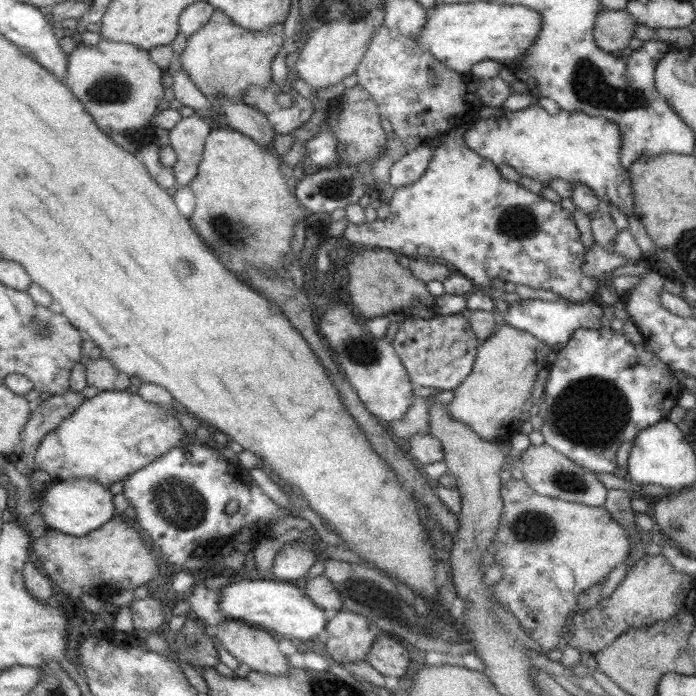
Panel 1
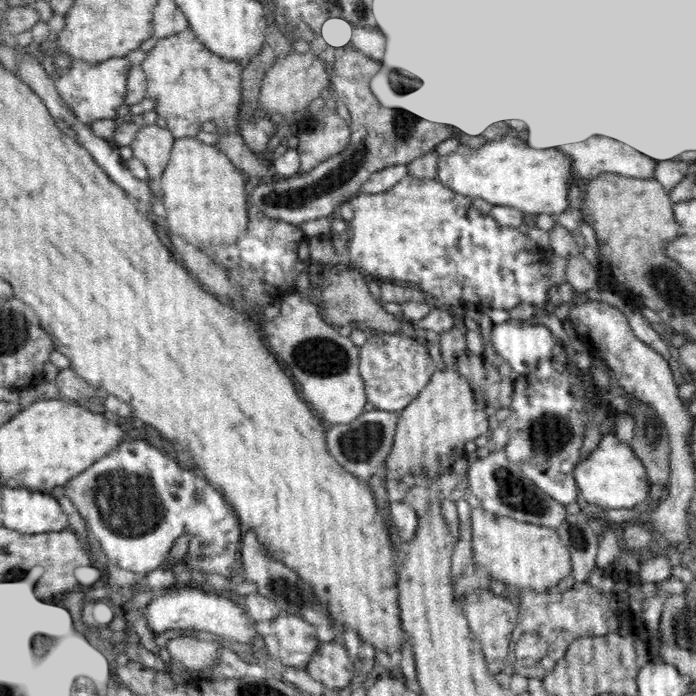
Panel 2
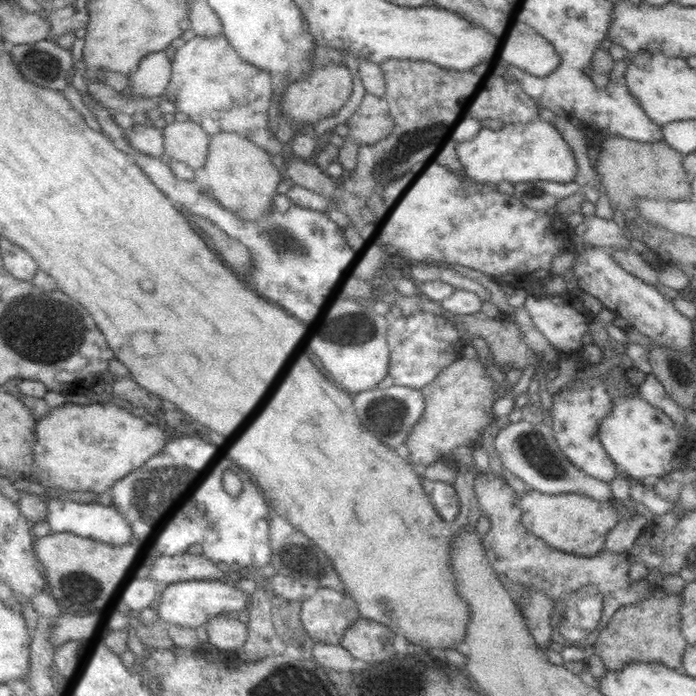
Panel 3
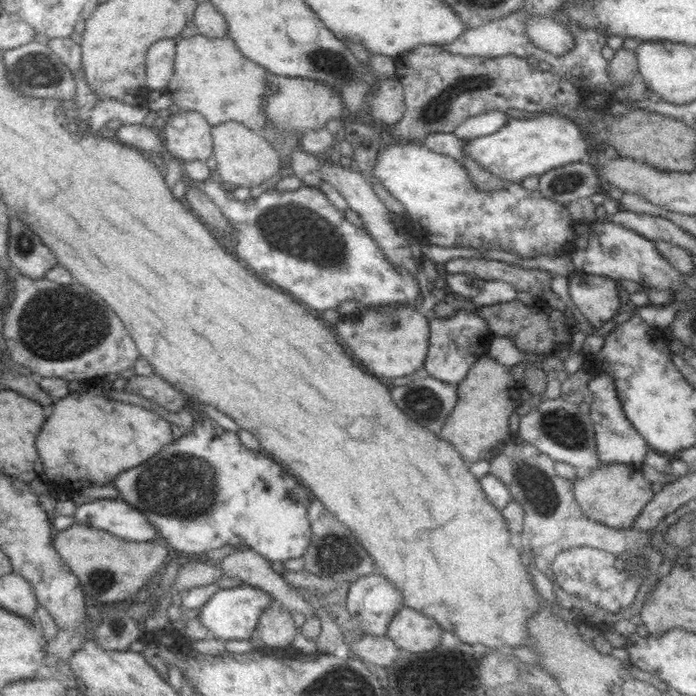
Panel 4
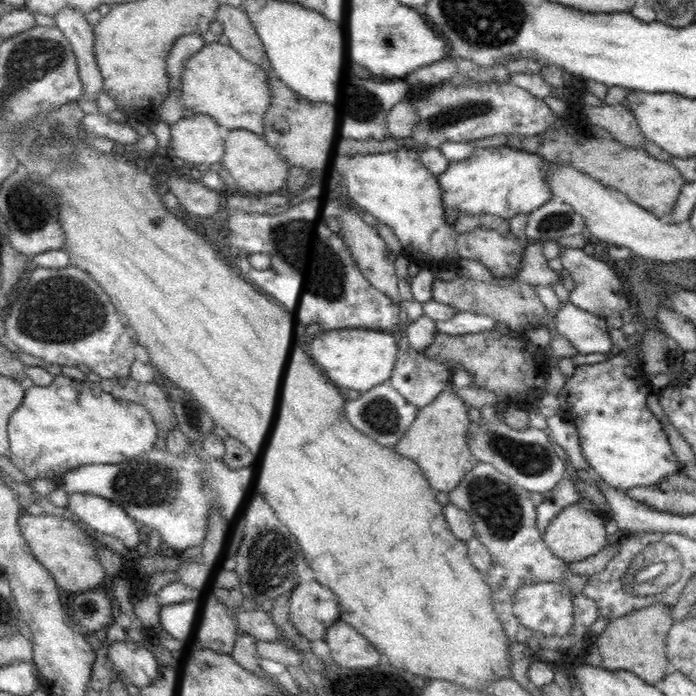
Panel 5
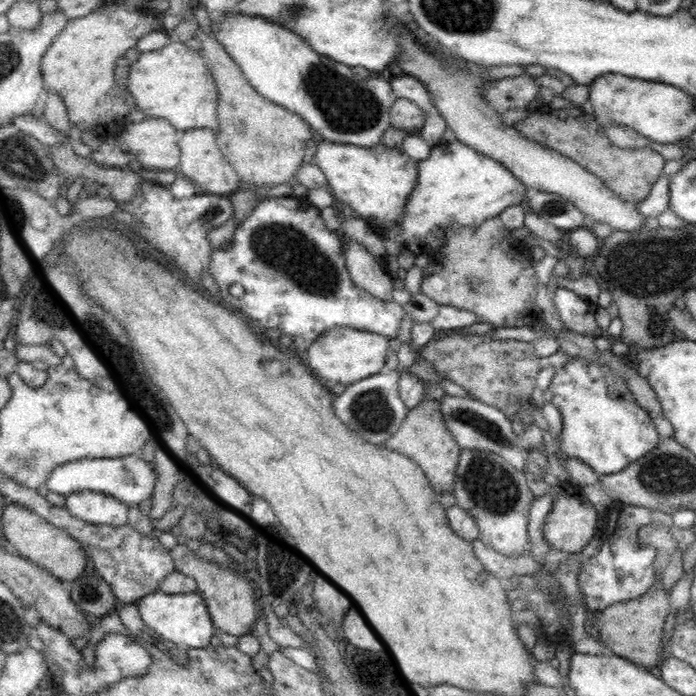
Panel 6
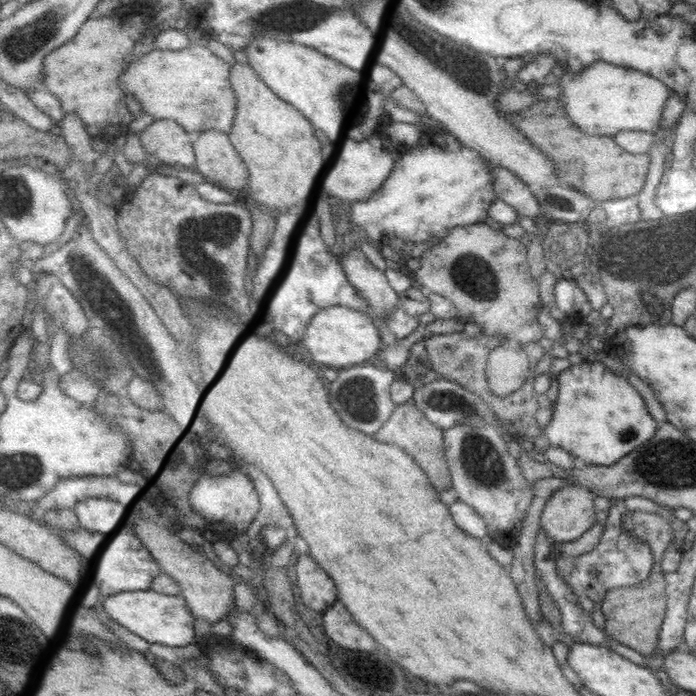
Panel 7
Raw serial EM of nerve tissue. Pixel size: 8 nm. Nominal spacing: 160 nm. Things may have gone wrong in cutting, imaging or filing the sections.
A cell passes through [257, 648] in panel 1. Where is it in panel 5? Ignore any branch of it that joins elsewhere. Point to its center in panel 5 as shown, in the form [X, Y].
[212, 625]

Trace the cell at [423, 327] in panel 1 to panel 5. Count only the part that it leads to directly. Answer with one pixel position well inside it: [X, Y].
[420, 379]

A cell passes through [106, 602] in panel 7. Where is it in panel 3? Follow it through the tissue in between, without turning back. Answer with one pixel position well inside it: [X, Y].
[188, 604]

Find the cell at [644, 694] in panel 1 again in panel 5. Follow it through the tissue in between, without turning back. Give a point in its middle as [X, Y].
[637, 644]

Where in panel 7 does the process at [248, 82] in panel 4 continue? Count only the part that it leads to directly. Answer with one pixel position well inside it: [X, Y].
[191, 87]

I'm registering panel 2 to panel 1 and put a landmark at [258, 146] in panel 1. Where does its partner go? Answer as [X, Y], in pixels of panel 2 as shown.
[226, 156]

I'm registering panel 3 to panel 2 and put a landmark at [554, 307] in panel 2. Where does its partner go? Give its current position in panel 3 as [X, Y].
[584, 279]

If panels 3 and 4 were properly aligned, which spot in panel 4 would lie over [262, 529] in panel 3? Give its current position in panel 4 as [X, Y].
[311, 529]

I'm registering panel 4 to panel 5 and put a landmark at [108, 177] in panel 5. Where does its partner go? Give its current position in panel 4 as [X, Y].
[102, 183]

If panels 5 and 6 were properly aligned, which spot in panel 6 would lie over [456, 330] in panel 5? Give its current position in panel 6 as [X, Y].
[449, 325]

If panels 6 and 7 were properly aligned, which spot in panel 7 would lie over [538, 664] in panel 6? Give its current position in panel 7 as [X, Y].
[543, 656]

